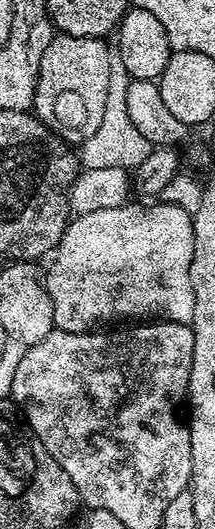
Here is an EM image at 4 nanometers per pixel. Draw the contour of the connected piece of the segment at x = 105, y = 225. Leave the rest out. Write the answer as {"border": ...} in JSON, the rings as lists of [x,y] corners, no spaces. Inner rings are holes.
{"border":[[[126,203],[124,205],[120,205],[119,207],[107,207],[103,211],[91,211],[90,213],[82,213],[80,215],[74,216],[72,220],[70,220],[69,224],[65,227],[65,233],[61,236],[61,242],[57,244],[57,248],[55,252],[52,254],[51,260],[53,260],[53,266],[50,269],[47,269],[47,276],[44,278],[45,289],[49,293],[49,298],[51,299],[51,303],[53,304],[53,323],[54,326],[58,329],[62,329],[63,331],[67,331],[68,333],[88,333],[90,331],[96,330],[98,327],[105,327],[108,321],[117,321],[113,323],[121,323],[124,317],[137,317],[133,319],[164,319],[167,321],[174,321],[175,323],[179,323],[180,325],[189,325],[193,320],[193,316],[195,315],[195,291],[191,291],[191,255],[193,254],[193,219],[190,213],[190,210],[187,208],[184,209],[181,205],[157,205],[161,203],[153,203],[153,205],[148,209],[148,204],[145,203],[137,203],[141,205],[133,205],[134,203]]]}

